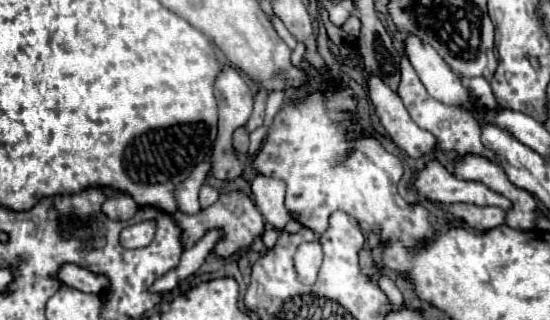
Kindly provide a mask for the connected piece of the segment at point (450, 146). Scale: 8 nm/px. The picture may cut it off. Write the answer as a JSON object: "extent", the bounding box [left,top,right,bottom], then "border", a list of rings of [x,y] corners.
{"extent":[399,57,495,159],"border":[[[407,57],[401,59],[399,97],[405,105],[405,109],[409,111],[411,119],[421,129],[425,129],[437,137],[437,147],[441,151],[455,151],[457,155],[467,155],[467,151],[475,151],[477,155],[487,155],[487,159],[495,159],[495,153],[485,149],[481,143],[481,125],[475,123],[475,119],[471,119],[471,115],[467,115],[467,111],[459,111],[459,107],[447,107],[447,105],[431,99],[431,95],[427,95],[423,83],[419,81],[419,77]]]}

